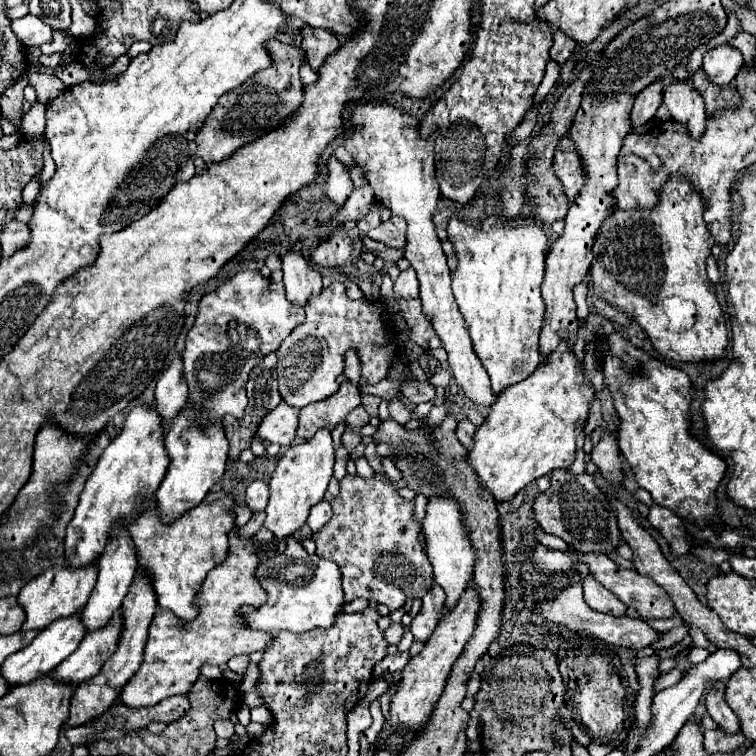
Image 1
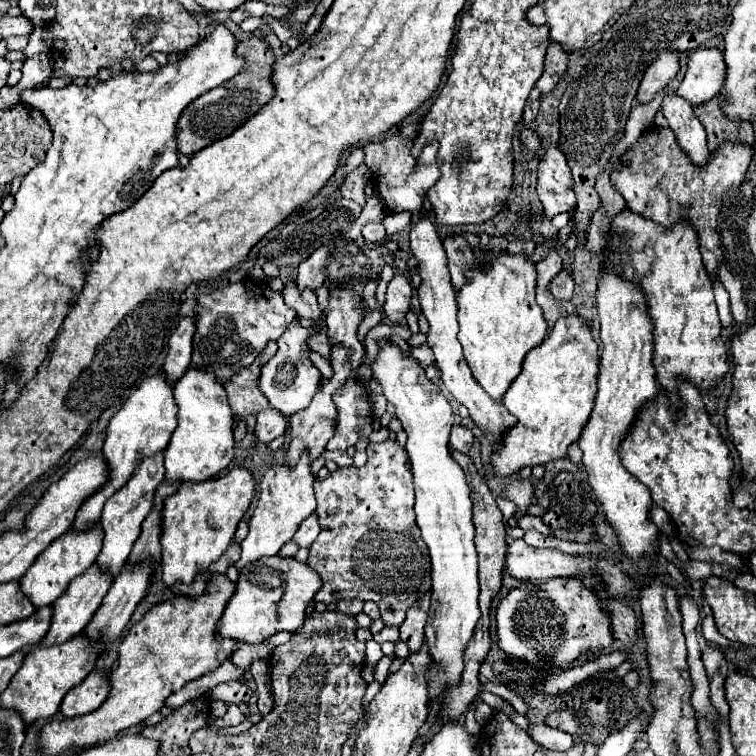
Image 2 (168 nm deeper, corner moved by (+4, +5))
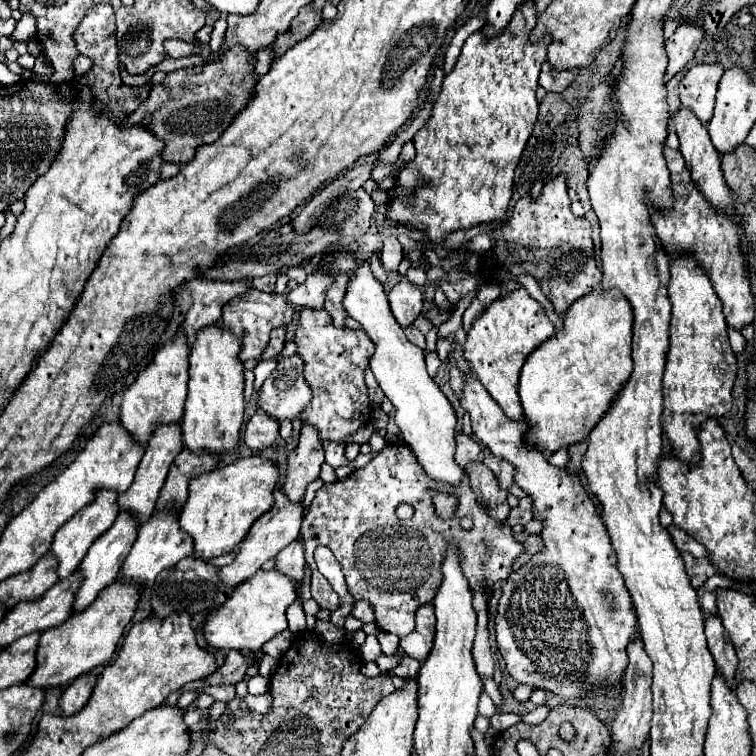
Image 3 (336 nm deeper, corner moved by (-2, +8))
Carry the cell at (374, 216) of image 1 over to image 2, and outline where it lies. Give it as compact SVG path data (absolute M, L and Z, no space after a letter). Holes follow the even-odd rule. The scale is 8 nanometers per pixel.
M368 223L368 225L364 227L362 235L364 235L364 239L366 239L368 243L384 243L384 241L386 241L386 233L384 233L382 223Z

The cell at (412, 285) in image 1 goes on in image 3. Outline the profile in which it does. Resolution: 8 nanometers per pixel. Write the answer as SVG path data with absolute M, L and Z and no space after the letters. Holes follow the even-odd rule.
M402 280L390 290L388 302L390 302L392 314L398 320L398 324L406 328L420 316L422 306L424 306L424 296L418 286Z

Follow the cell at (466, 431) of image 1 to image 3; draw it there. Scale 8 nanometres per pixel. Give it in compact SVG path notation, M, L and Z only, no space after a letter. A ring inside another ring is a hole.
M458 432L456 434L456 462L464 468L468 462L478 460L478 454L480 454L480 444L474 438Z

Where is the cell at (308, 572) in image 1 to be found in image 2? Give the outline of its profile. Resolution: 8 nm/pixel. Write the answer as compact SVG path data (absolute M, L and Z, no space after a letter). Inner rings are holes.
M276 555L246 565L240 571L236 591L220 617L220 627L216 635L246 645L258 645L278 631L294 633L298 627L304 625L306 605L312 603L318 589L318 573L312 571L306 563L298 563L296 559L282 559Z

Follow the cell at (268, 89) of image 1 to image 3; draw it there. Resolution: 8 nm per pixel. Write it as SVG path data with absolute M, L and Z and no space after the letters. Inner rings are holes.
M236 44L212 64L174 70L164 78L162 84L150 90L150 96L130 116L128 124L146 122L148 128L164 140L166 160L184 164L194 156L194 148L218 140L232 120L254 98L254 88L258 84L254 64L256 56L242 44Z

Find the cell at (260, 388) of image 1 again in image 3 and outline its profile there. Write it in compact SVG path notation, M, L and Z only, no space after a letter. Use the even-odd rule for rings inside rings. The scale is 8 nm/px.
M274 328L262 358L270 358L270 356L276 356L276 354L282 352L282 348L284 348L284 334L286 334L286 328Z

